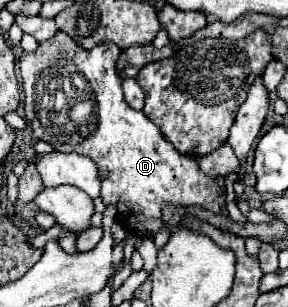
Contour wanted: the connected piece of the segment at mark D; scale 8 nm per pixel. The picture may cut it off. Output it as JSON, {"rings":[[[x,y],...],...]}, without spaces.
{"rings":[[[58,31],[52,39],[40,43],[36,51],[22,53],[20,77],[26,95],[24,113],[34,137],[46,141],[56,151],[76,151],[80,155],[88,155],[96,163],[100,173],[100,199],[104,201],[104,205],[114,205],[118,209],[118,219],[120,223],[128,223],[122,227],[130,233],[154,239],[156,233],[166,227],[166,223],[162,221],[164,205],[200,205],[202,209],[208,209],[212,213],[228,215],[224,187],[216,179],[204,175],[198,169],[196,159],[178,153],[174,145],[166,141],[160,127],[156,127],[142,111],[132,109],[124,101],[120,87],[122,79],[116,73],[116,61],[120,53],[122,51],[110,41],[104,41],[94,49],[82,49],[62,31]]]}

